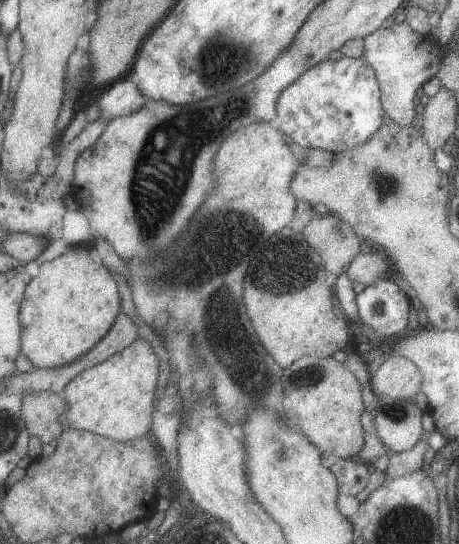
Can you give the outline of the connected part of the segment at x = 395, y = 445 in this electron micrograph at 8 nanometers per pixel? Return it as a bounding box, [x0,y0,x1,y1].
[372,397,425,453]

